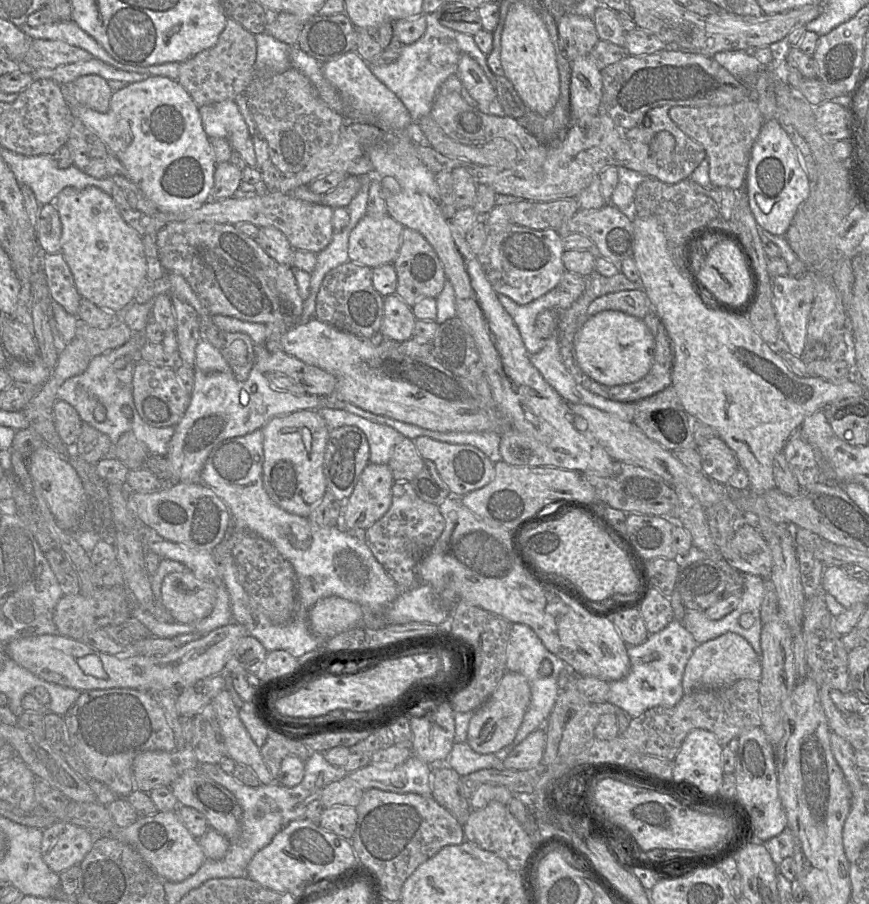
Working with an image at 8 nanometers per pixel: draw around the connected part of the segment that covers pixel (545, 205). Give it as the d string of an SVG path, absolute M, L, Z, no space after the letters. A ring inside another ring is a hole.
M498 194L496 204L505 209L512 223L535 230L554 229L557 231L562 223L579 210L576 197L539 202Z

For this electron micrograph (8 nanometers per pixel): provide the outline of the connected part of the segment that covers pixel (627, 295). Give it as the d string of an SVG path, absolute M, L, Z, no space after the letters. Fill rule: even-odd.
M624 290L609 293L593 300L587 308L587 316L591 317L602 311L620 311L643 319L654 311L654 307L645 291Z

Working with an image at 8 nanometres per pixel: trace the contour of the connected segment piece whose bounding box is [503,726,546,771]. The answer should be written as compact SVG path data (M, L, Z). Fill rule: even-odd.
M544 726L531 732L503 761L506 770L527 770L536 767L546 745Z

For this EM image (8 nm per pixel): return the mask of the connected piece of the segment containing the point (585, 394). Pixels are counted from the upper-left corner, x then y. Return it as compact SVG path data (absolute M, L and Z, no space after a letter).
M557 332L545 340L542 350L530 355L530 361L545 381L569 404L589 405L624 421L633 421L636 412L635 402L609 400L588 391L575 381L561 360Z

